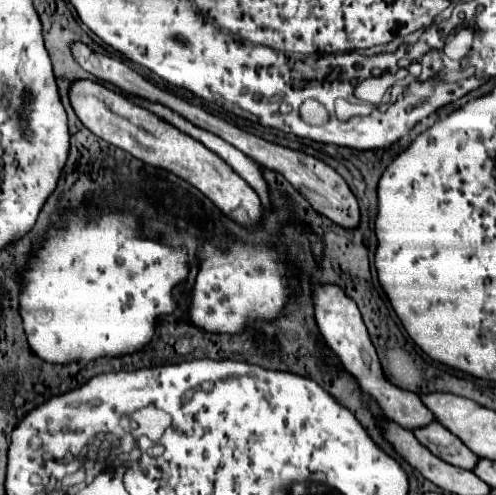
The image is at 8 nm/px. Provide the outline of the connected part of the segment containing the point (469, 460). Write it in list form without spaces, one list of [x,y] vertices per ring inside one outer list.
[[[431,423],[431,427],[423,427],[413,433],[421,445],[425,445],[435,457],[443,459],[445,463],[461,469],[469,469],[469,471],[475,469],[479,457],[441,423]]]

